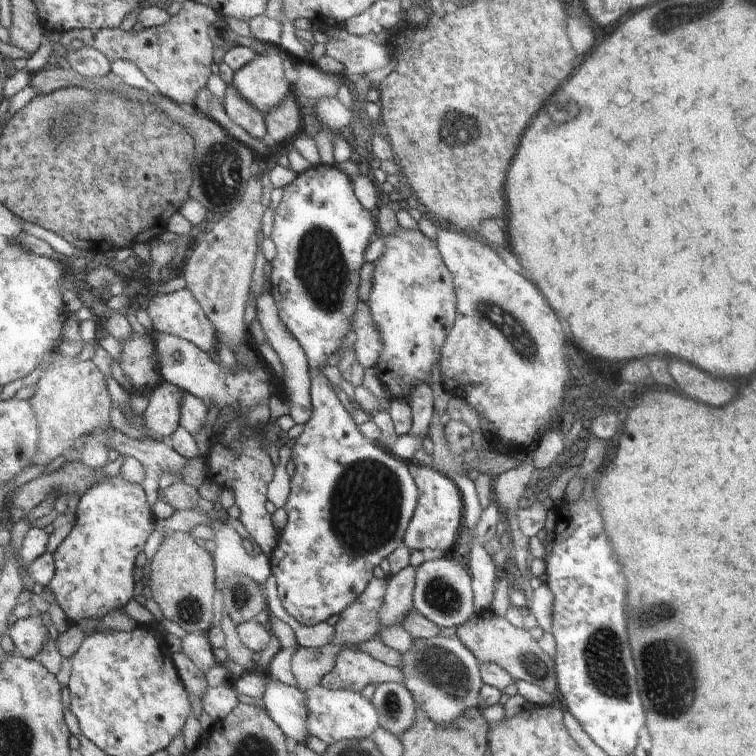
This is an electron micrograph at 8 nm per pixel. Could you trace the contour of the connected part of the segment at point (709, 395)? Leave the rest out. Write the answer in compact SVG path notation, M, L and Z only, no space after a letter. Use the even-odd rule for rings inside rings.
M672 360L668 368L676 384L684 390L684 394L702 400L710 406L724 406L736 394L736 388L728 380L714 380L712 376L694 368L688 362Z

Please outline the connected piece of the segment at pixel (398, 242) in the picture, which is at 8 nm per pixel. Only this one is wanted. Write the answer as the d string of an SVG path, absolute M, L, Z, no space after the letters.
M398 227L395 233L384 235L384 240L383 255L374 262L373 287L367 301L384 343L379 366L375 369L377 377L389 387L393 400L408 400L416 387L439 374L444 347L459 318L459 296L454 273L448 268L438 241L431 240L418 229L404 227Z

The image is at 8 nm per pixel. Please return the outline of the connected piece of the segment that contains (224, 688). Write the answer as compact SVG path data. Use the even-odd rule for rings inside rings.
M230 683L209 687L202 699L203 708L217 721L226 720L239 707L239 695Z

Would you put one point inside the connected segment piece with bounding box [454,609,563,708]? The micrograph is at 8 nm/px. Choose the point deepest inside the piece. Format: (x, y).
(494, 640)

